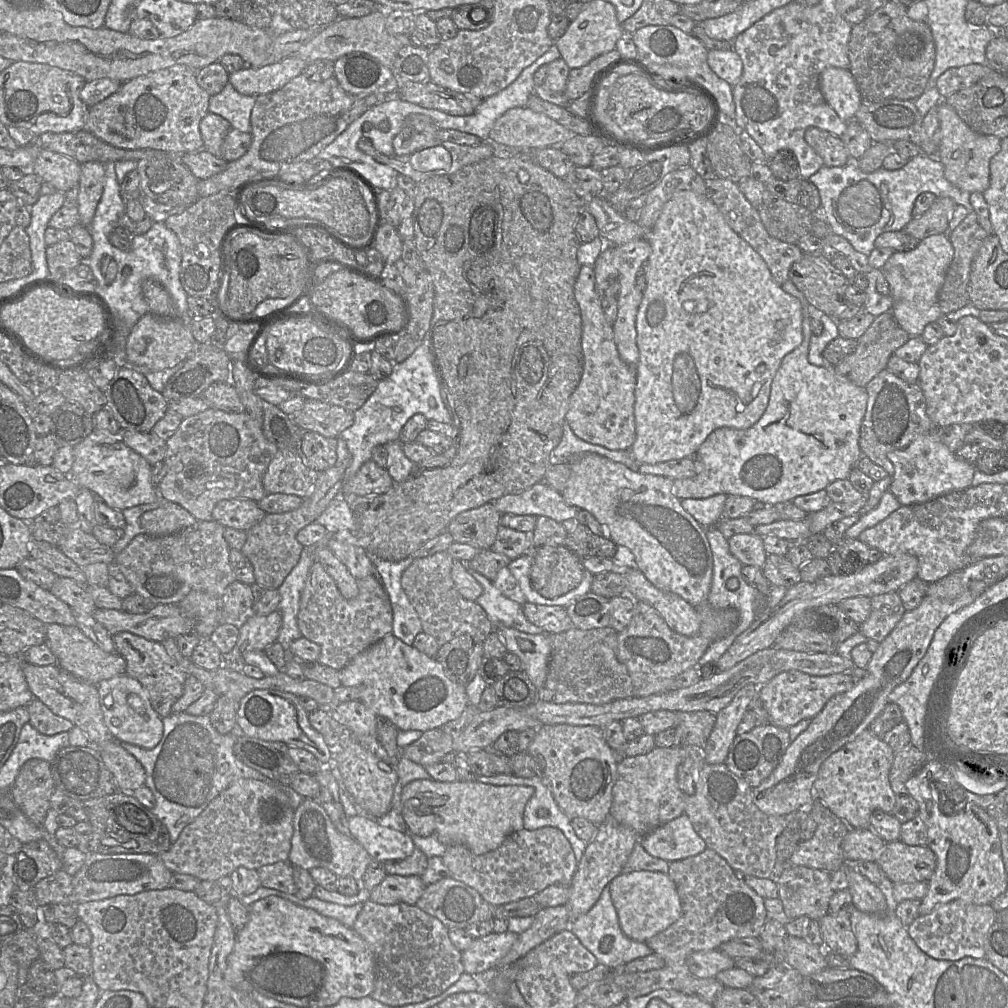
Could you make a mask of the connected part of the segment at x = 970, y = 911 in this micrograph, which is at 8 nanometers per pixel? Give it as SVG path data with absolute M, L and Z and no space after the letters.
M956 899L937 905L929 914L919 915L907 930L917 946L934 959L986 958L985 936L995 922L996 911L991 904L979 905Z

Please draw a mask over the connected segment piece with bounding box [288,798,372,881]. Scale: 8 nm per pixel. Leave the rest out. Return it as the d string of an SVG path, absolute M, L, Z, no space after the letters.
M304 798L295 809L293 836L288 861L292 866L306 870L316 867L329 869L338 877L352 877L362 881L372 857L365 848L350 835L339 832L324 808L312 798Z

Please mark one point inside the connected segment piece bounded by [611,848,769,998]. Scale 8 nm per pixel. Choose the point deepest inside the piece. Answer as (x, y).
(716, 906)

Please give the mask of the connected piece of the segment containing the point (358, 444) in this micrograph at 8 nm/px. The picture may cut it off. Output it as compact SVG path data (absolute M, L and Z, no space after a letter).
M428 333L415 351L403 362L393 363L391 374L378 381L375 391L365 403L354 411L354 423L341 432L337 439L337 462L341 465L350 455L351 464L346 468L344 482L353 477L360 467L371 459L372 449L377 445L399 441L399 436L406 422L415 414L423 414L427 420L452 424L450 412L445 405L445 398L437 384L430 361Z

